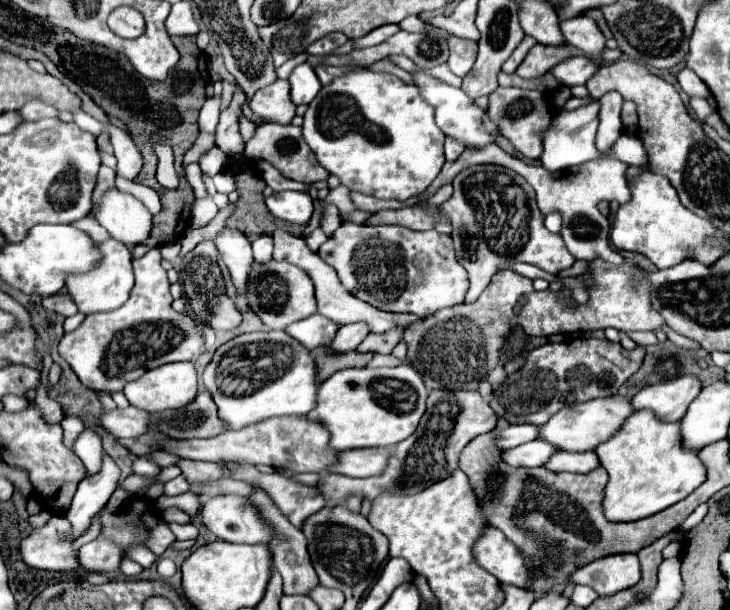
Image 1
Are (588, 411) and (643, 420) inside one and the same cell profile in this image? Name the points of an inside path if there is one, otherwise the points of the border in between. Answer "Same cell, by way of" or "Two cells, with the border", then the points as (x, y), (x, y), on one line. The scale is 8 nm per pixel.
Two cells, with the border (595, 451), (595, 448), (601, 442), (606, 442), (619, 430), (623, 422), (629, 416), (632, 416), (634, 411)

